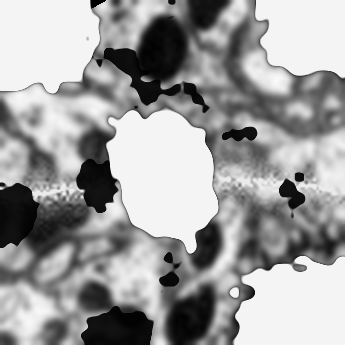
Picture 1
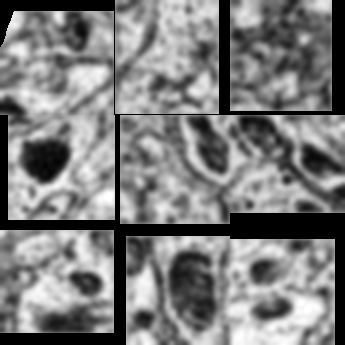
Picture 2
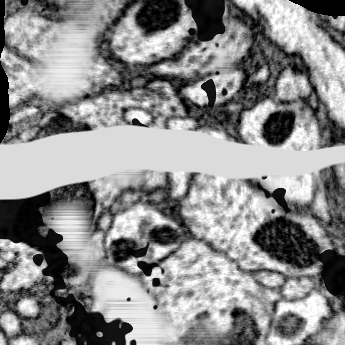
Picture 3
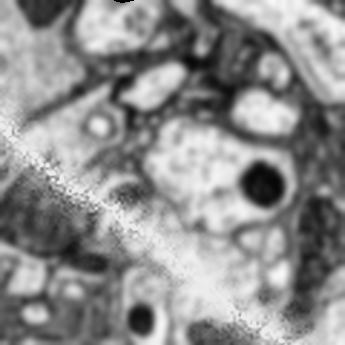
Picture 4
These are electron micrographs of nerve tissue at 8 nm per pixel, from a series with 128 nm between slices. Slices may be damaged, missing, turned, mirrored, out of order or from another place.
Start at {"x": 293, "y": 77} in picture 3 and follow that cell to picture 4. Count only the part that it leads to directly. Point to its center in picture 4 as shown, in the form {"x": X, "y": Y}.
{"x": 272, "y": 67}

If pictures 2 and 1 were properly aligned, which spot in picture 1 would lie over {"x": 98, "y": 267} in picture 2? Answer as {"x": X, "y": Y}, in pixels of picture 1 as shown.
{"x": 53, "y": 132}

